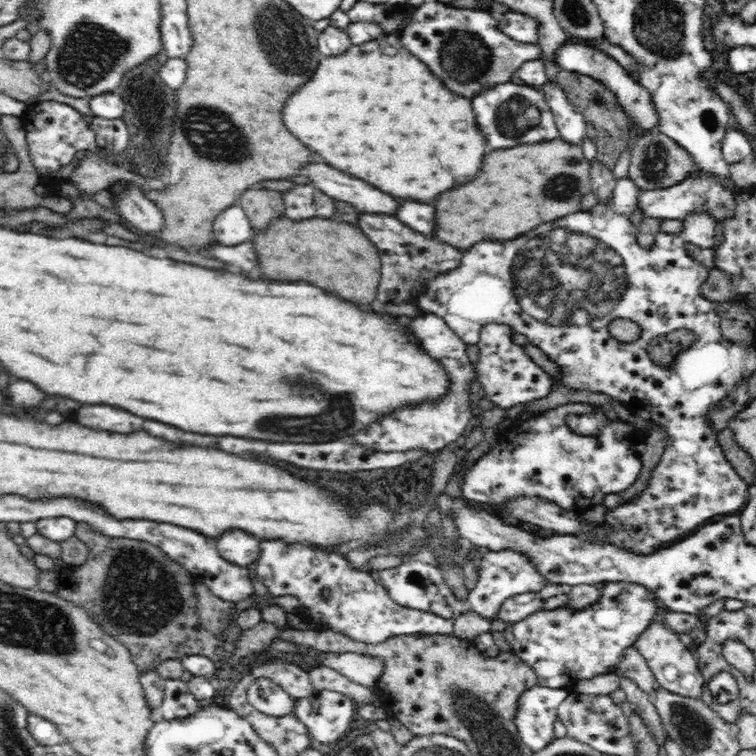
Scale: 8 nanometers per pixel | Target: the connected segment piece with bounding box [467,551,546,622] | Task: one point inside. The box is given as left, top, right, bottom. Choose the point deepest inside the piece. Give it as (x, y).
(504, 574)

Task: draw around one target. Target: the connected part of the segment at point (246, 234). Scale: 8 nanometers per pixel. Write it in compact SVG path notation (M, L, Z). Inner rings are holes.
M239 204L222 211L214 220L212 235L222 246L236 246L248 240L254 232L248 216Z

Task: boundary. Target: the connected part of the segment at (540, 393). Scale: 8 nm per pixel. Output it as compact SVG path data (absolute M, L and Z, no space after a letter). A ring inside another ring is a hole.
M486 324L479 332L477 342L480 354L475 363L475 371L478 372L479 383L485 391L485 396L502 408L542 399L548 396L550 390L550 378L523 353L522 346L512 343L512 333L511 326L507 324Z

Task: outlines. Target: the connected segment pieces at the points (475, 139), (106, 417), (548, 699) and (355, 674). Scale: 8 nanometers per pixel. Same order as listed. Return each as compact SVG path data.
M388 34L360 46L350 46L342 56L322 60L310 82L288 98L284 122L296 138L336 168L396 198L434 202L442 192L448 192L454 184L462 184L462 180L470 180L470 176L482 168L486 144L482 144L482 136L478 136L478 128L474 128L470 100L442 88L430 68L416 56L410 56L402 46L398 34Z
M86 404L78 412L78 420L96 430L112 430L112 432L132 432L142 430L142 418L130 412L122 412L120 408L110 408L106 404Z
M536 685L522 695L522 712L518 712L518 734L533 753L546 748L554 740L554 722L558 705L571 689Z
M320 651L318 656L321 665L333 668L356 684L363 684L374 689L384 672L384 659L380 657L355 652L330 651Z

